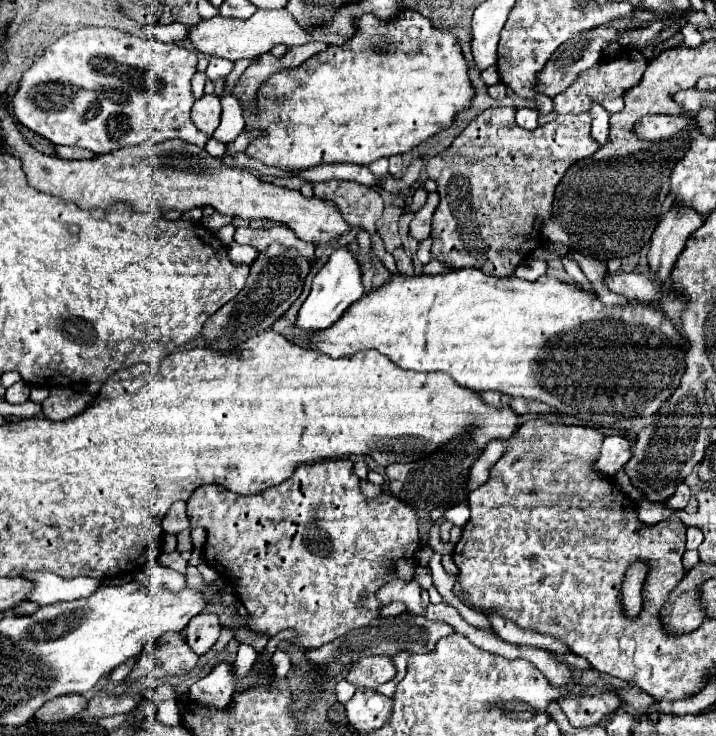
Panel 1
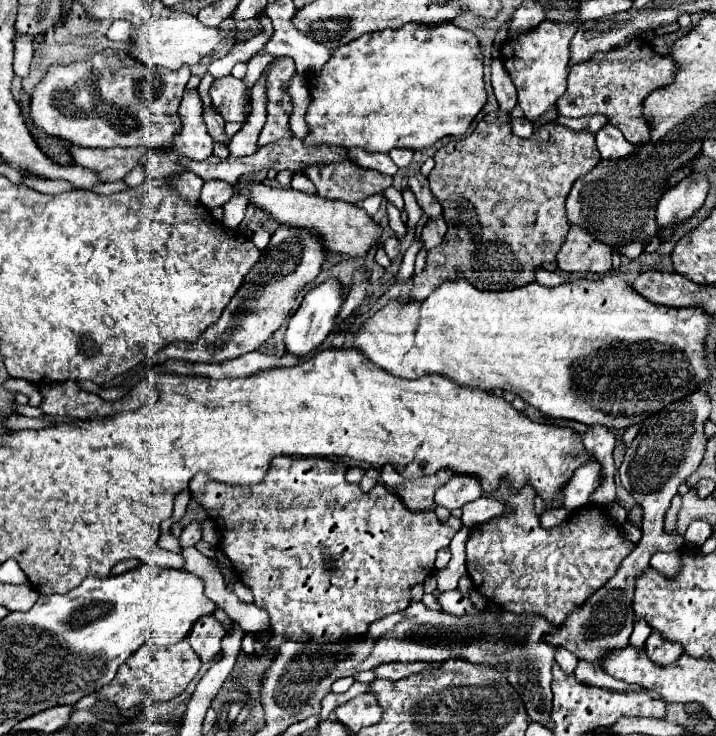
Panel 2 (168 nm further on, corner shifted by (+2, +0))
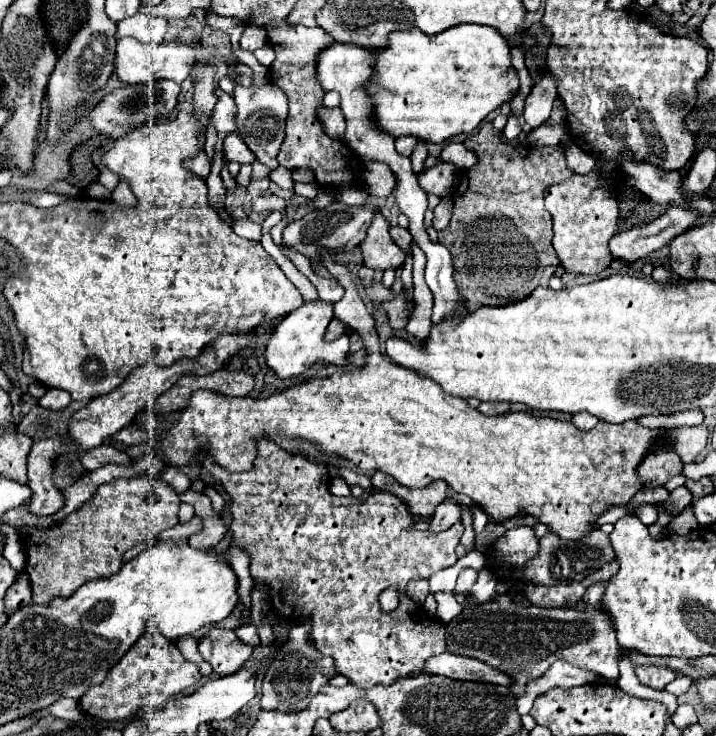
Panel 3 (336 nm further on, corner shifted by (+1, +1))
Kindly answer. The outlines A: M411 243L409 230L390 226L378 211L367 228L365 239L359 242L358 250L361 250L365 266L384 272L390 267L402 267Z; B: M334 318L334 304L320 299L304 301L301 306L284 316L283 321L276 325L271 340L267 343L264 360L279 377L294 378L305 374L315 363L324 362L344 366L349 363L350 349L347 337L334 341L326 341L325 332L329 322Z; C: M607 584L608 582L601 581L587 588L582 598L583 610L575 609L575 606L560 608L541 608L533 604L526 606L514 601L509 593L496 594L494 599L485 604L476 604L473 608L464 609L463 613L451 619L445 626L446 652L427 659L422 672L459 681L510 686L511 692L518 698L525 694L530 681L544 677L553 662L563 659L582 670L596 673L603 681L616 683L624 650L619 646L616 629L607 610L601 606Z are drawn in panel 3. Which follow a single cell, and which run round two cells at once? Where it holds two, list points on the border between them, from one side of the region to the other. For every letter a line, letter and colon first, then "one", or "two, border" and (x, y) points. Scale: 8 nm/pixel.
A: two, border (390, 226), (388, 228), (390, 237), (405, 252)
B: one
C: two, border (446, 652), (470, 656), (498, 668), (509, 677), (510, 685)

